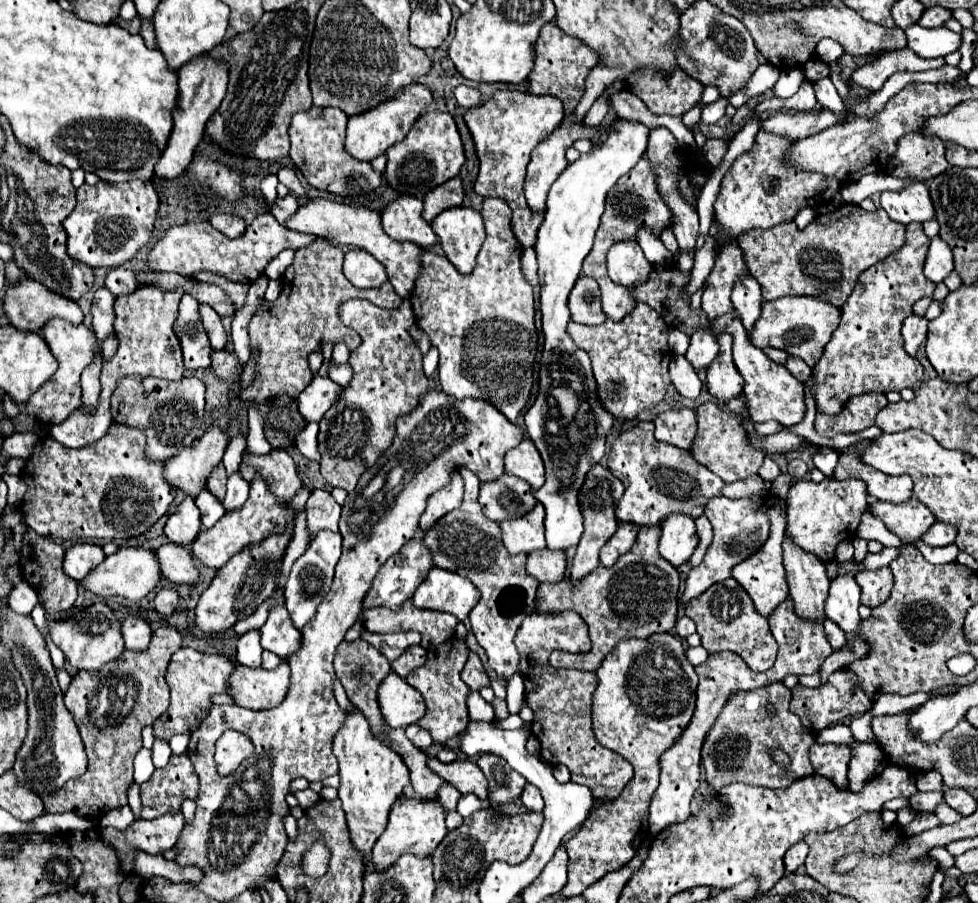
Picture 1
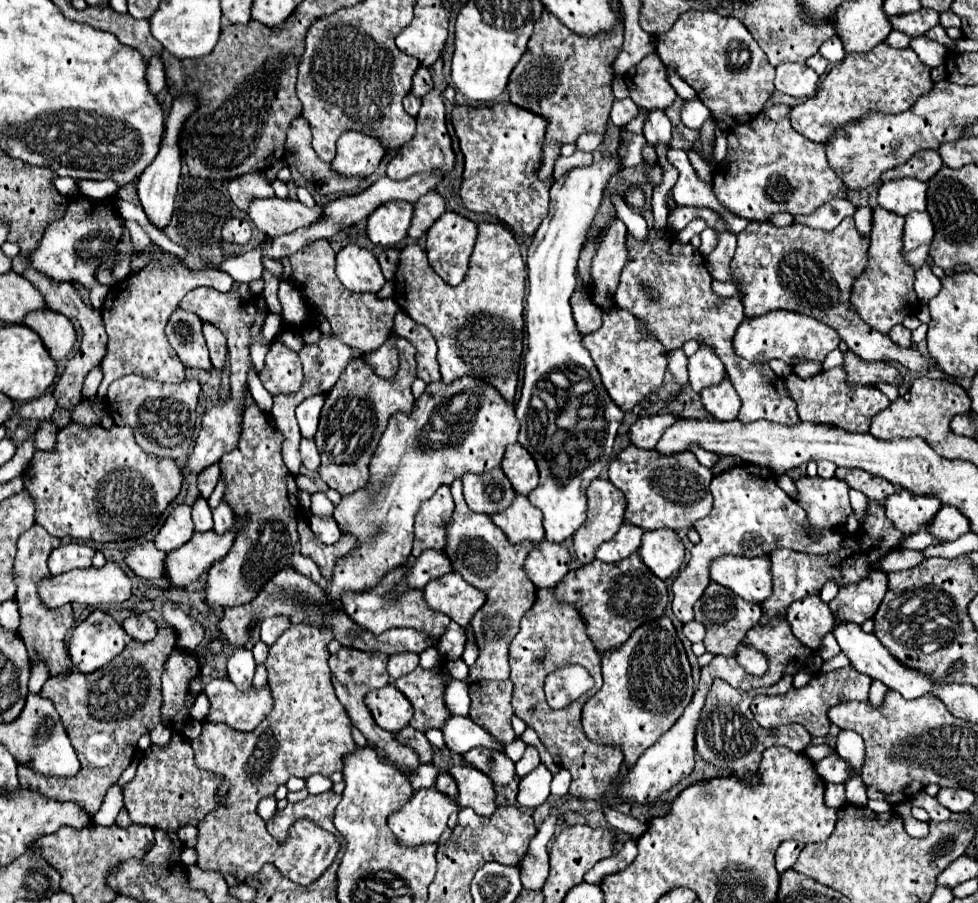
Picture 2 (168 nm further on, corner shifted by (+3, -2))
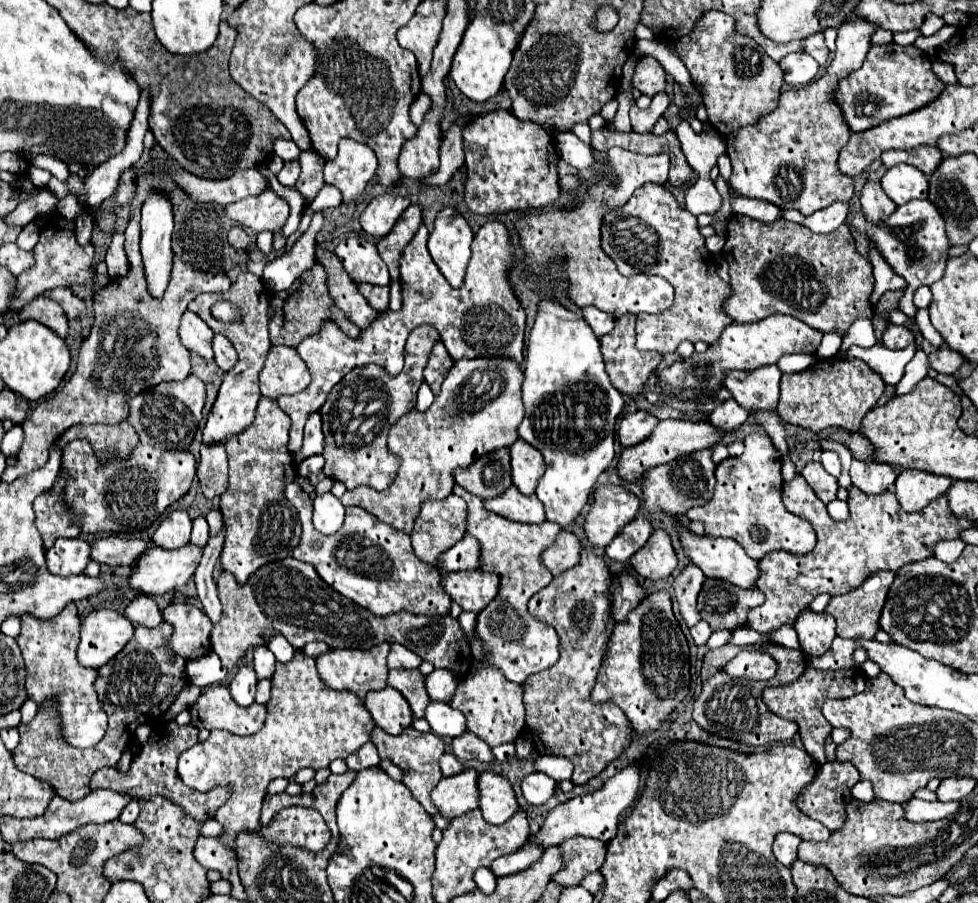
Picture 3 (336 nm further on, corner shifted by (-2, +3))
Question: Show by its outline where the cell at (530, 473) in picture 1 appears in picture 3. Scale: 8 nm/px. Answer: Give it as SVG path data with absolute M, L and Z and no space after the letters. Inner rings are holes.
M517 439L511 445L509 451L511 451L511 469L513 469L511 477L513 477L513 485L523 495L533 495L537 481L545 473L543 455L535 447L525 443L523 439Z

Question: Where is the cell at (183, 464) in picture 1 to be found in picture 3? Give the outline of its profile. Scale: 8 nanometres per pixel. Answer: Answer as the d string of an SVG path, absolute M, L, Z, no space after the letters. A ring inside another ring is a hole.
M241 273L229 291L201 293L189 303L189 309L195 311L215 333L223 333L233 343L233 347L239 355L237 365L233 369L229 369L223 377L217 401L213 403L213 409L207 417L207 425L203 429L203 445L223 443L225 439L245 431L255 419L255 409L257 409L257 401L259 401L259 373L263 369L267 351L271 347L269 331L267 331L267 321L269 321L267 319L267 307L269 307L267 295L269 295L269 291L261 277L257 277L253 273ZM219 301L233 303L241 311L241 319L233 321L233 323L221 323L219 319L213 319L211 307L213 307L213 303L219 303Z

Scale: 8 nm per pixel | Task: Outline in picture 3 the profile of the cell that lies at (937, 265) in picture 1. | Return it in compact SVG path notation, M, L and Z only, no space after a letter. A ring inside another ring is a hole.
M919 287L919 289L915 291L913 303L915 303L917 309L921 309L921 307L929 307L931 299L933 299L933 297L931 297L931 287Z

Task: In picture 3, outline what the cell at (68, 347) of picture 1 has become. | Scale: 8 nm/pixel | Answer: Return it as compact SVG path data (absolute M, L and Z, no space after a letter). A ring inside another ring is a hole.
M41 295L41 297L33 299L31 303L27 303L19 311L19 317L21 317L21 321L33 319L33 321L39 321L39 323L47 325L61 339L67 339L69 337L69 319L67 319L65 311L61 311L61 305L55 303L55 301L51 301L45 295Z

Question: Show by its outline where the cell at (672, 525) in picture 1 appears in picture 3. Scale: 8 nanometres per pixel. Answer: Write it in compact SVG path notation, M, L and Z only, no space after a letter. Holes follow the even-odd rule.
M657 529L651 533L649 541L631 557L631 567L637 575L645 579L665 579L677 567L677 553L667 531Z

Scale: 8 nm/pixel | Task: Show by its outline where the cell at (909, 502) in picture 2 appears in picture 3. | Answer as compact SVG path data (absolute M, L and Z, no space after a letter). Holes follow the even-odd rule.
M905 469L899 473L895 481L895 495L903 511L921 511L933 499L945 495L951 485L953 485L951 477Z

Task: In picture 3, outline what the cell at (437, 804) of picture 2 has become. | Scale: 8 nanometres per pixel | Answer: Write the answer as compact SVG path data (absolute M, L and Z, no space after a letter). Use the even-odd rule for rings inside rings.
M465 769L459 775L441 779L431 791L433 805L441 817L453 819L477 809L477 771Z

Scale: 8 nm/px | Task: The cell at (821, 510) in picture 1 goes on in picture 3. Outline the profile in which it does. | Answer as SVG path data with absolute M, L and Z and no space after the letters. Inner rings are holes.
M807 463L805 469L801 471L801 475L805 477L805 481L809 483L809 487L815 491L815 495L827 505L829 501L837 499L837 489L839 489L839 483L837 479L833 479L833 475L829 475L821 463Z

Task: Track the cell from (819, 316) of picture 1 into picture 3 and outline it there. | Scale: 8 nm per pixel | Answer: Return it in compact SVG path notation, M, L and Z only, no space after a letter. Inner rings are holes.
M771 315L757 323L731 323L723 333L717 345L711 345L705 353L693 353L687 359L677 359L671 367L661 371L659 381L661 387L679 399L687 399L687 389L703 389L705 397L695 395L691 399L709 399L709 393L721 387L725 371L729 369L757 369L765 365L773 365L779 357L789 353L805 353L815 355L817 347L823 339L823 333L801 323L801 319L793 319L789 315Z

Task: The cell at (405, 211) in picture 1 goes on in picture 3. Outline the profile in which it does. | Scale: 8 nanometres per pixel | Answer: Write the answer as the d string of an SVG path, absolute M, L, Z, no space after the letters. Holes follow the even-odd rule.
M393 195L375 197L359 217L363 231L379 239L385 237L395 227L399 215L409 205L411 201L407 197L393 197Z

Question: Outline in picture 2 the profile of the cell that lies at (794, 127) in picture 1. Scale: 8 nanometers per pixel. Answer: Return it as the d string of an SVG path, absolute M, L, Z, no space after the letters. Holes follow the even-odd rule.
M878 44L872 52L846 56L820 82L816 94L792 108L792 128L814 142L830 140L842 126L860 122L868 112L898 114L908 110L920 96L934 86L930 68L920 62L912 48L896 50L888 44Z

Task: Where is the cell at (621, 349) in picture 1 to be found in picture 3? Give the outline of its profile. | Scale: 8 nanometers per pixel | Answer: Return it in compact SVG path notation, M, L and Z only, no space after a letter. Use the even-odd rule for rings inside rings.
M629 313L629 315L623 315L623 317L615 319L615 329L611 333L603 335L599 341L601 341L603 361L607 365L607 373L611 377L613 387L617 391L629 395L631 399L641 395L647 379L655 373L663 355L657 353L657 351L637 351L637 347L635 347L635 315Z

